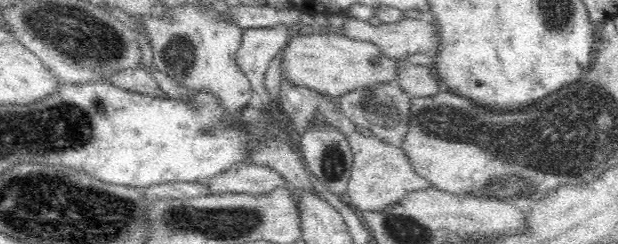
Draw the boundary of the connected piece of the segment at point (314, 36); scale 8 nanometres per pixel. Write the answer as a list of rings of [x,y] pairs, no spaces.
[[[307,30],[292,36],[284,48],[283,79],[305,86],[335,101],[350,90],[362,90],[376,84],[390,84],[398,78],[397,60],[381,52],[372,42],[353,40],[327,30]]]

